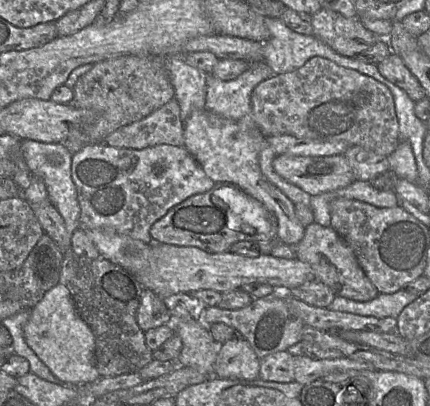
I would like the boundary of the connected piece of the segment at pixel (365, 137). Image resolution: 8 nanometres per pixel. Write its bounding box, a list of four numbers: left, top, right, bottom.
[251,57,400,156]

